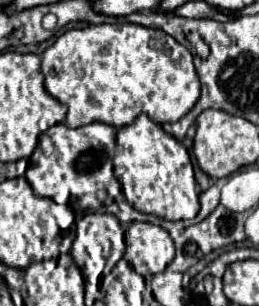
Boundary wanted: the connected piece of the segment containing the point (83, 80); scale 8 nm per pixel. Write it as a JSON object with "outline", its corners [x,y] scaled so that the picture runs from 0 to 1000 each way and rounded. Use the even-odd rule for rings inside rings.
{"outline":[[[382,78],[328,98],[259,98],[166,170],[158,229],[174,242],[181,301],[266,353],[251,386],[266,418],[336,412],[351,399],[467,418],[506,405],[537,373],[568,373],[606,405],[683,399],[753,346],[776,307],[737,170],[629,98],[537,78]]]}

